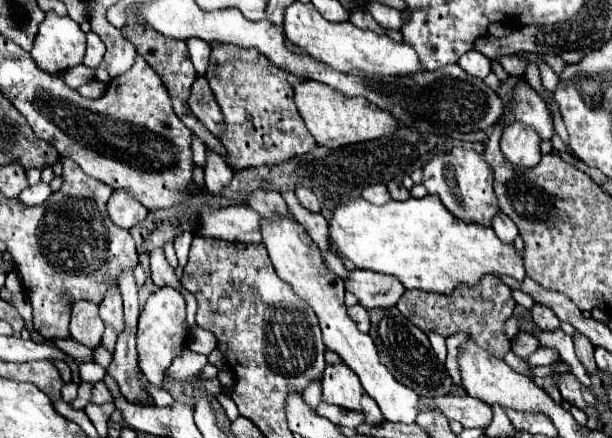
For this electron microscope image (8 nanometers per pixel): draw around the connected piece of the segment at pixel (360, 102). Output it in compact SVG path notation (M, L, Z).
M301 81L295 85L295 105L315 143L329 149L379 139L397 129L395 119L387 111L379 109L363 97L347 97L317 81Z

